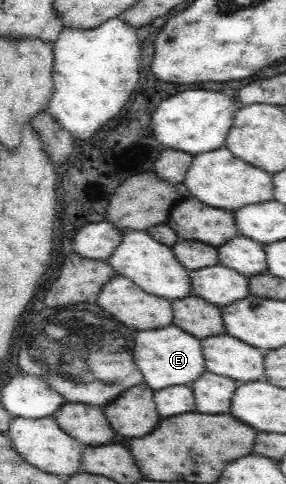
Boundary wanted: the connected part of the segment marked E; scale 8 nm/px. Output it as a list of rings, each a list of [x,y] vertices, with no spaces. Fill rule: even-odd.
[[[179,326],[159,327],[156,330],[136,332],[136,346],[133,347],[133,357],[141,370],[146,384],[152,390],[162,390],[169,386],[192,384],[206,371],[205,360],[200,339],[188,334]]]

